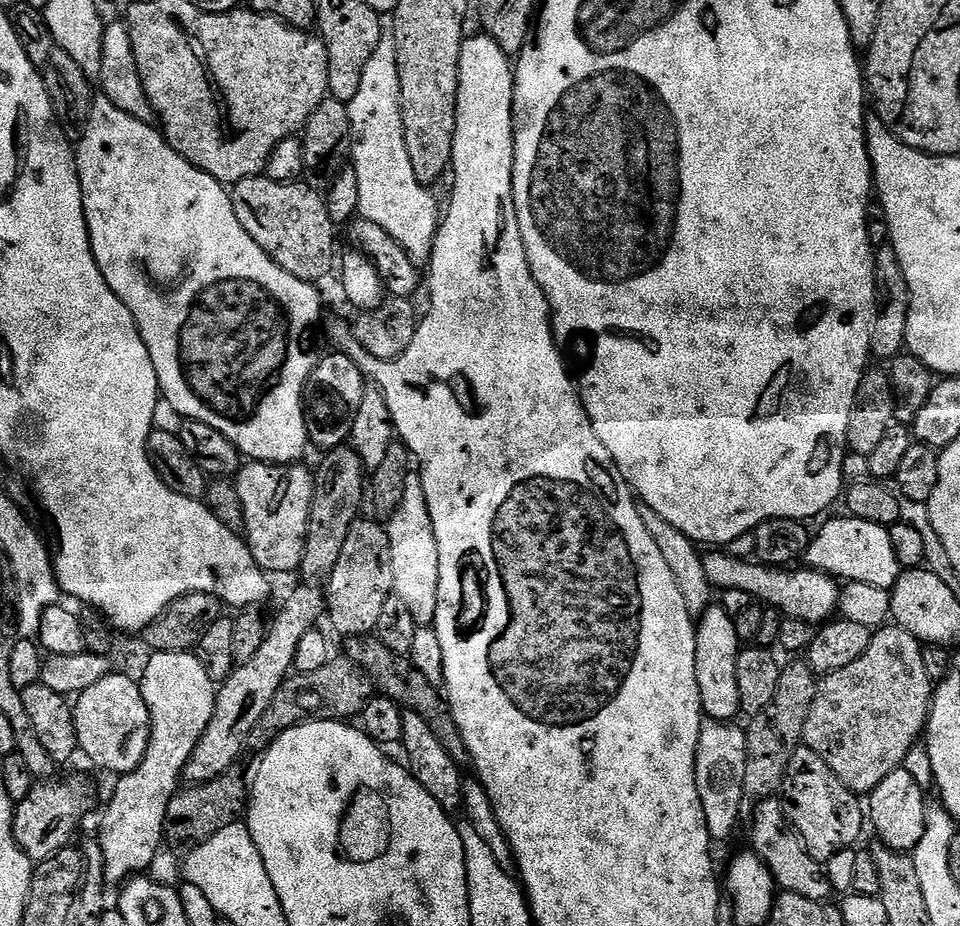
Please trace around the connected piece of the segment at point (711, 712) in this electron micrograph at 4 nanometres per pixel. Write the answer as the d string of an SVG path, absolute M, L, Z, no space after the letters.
M719 606L706 609L696 624L696 677L704 715L709 720L732 722L741 715L738 698L738 654L741 647L734 617Z

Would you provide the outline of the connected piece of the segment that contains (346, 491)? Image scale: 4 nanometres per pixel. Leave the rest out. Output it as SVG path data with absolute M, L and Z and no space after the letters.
M341 446L325 451L323 456L320 469L315 469L314 472L310 522L298 569L299 575L304 575L308 582L327 581L342 554L342 546L346 542L346 534L350 534L350 526L361 519L360 503L363 500L365 503L366 500L366 469L360 455L351 446Z

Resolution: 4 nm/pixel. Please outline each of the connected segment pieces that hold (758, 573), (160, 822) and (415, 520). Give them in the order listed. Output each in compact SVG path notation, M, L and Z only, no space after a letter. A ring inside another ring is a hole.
M712 550L704 556L706 578L716 590L746 590L761 605L785 617L793 616L813 626L823 625L837 615L840 606L841 585L824 572L815 572L807 566L789 570L784 566L769 566L751 559L739 560L727 550ZM796 571L797 572L792 572ZM837 584L837 585L836 585Z
M152 652L144 664L144 673L138 676L140 693L146 702L146 710L150 714L150 742L142 762L133 772L119 777L115 782L116 789L108 800L108 809L100 820L100 836L98 843L104 859L105 885L123 885L125 882L139 877L156 860L160 847L166 844L164 823L172 799L182 787L182 777L190 754L194 754L194 746L198 746L198 738L206 734L206 726L210 726L210 718L214 716L217 685L206 674L200 659L192 652Z
M409 475L406 490L402 490L402 502L398 502L398 510L387 521L386 527L390 554L394 558L393 593L406 602L416 624L435 625L438 610L438 542L434 538L434 526L430 522L430 510L426 506L426 494L419 475Z

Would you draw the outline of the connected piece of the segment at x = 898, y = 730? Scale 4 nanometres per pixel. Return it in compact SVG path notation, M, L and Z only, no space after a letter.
M885 626L873 631L870 646L858 662L827 673L817 683L802 744L814 750L852 792L871 794L886 774L902 767L906 754L910 754L912 747L925 735L928 713L932 711L934 682L926 674L926 666L922 666L923 653L921 641L916 640L914 634L899 626Z

